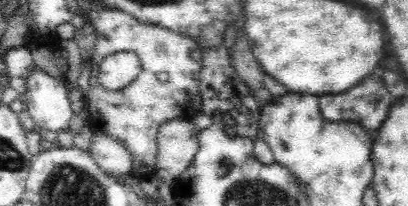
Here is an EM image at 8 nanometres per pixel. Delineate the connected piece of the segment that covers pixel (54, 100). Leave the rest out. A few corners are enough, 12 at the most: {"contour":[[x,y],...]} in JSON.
{"contour":[[39,68],[21,98],[38,128],[68,130],[74,113],[63,79]]}

